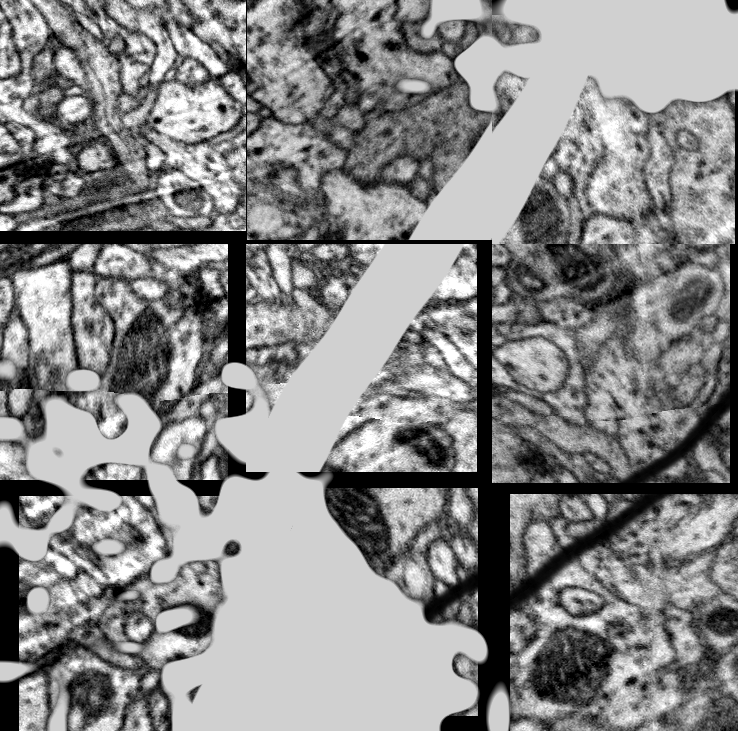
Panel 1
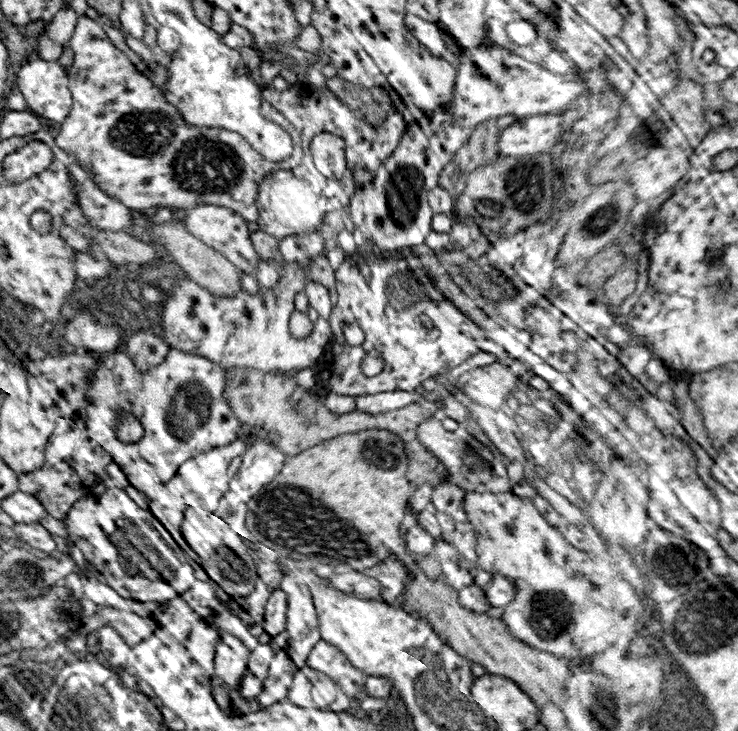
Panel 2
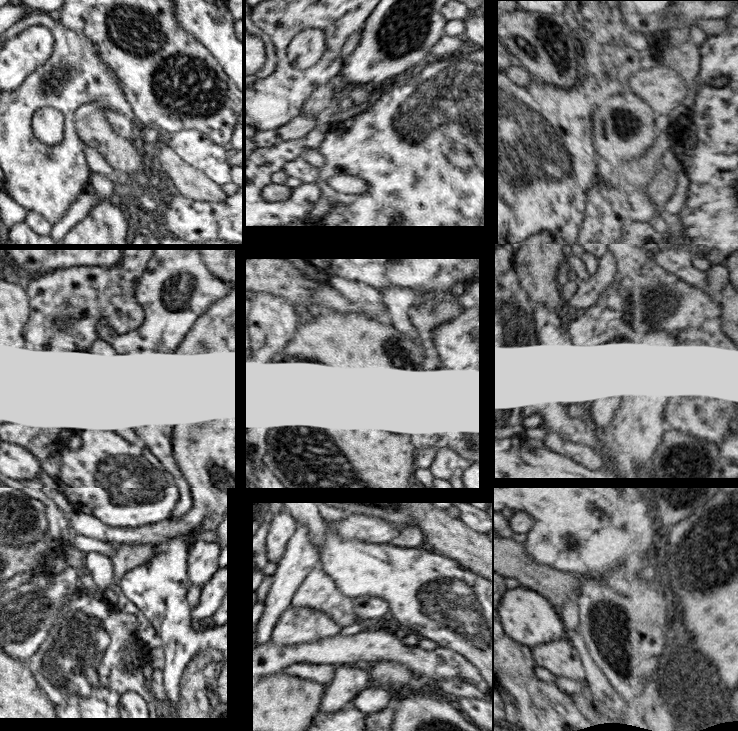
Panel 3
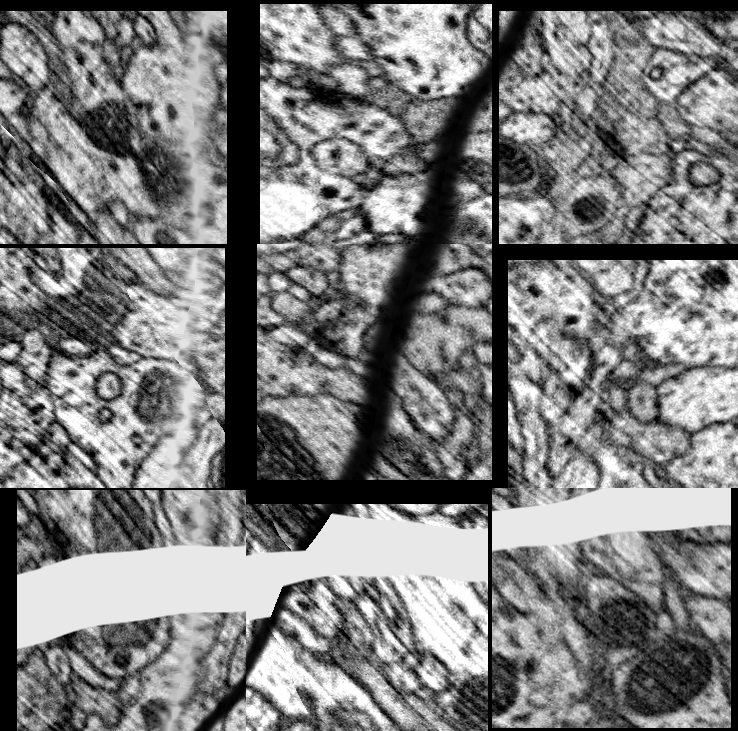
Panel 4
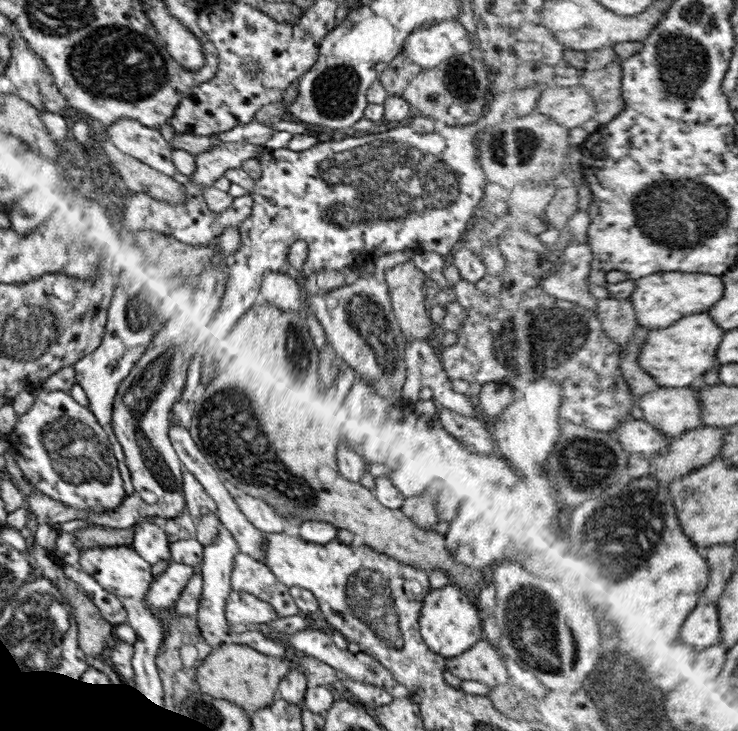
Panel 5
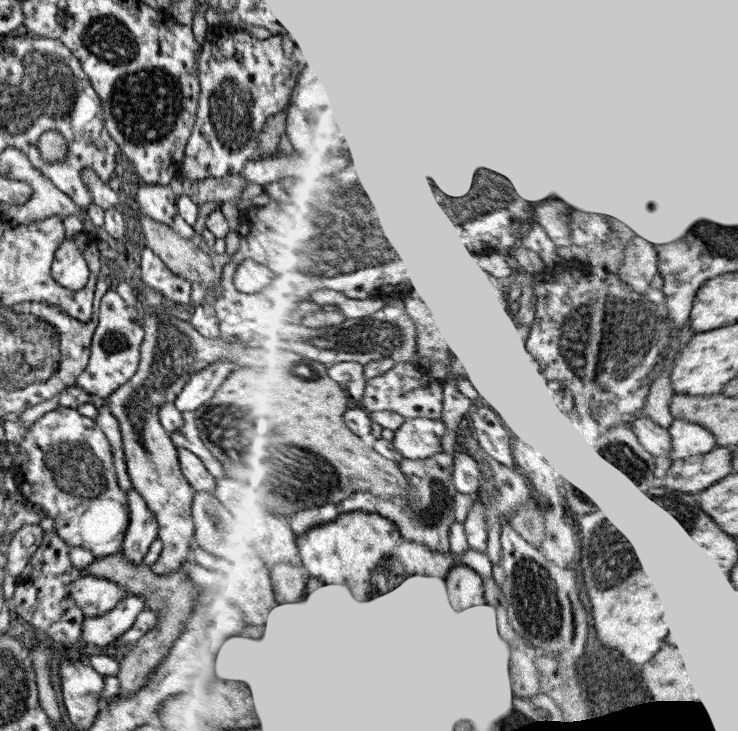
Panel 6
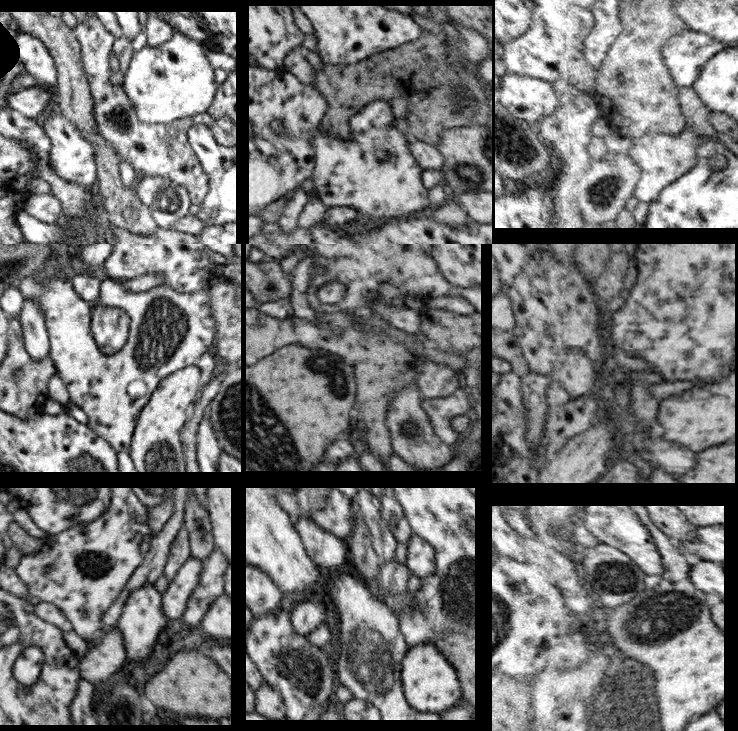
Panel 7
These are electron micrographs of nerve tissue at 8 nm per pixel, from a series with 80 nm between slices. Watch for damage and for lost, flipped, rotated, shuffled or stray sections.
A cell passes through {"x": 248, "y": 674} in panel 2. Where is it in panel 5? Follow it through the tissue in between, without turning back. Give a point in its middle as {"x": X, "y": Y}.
{"x": 165, "y": 588}

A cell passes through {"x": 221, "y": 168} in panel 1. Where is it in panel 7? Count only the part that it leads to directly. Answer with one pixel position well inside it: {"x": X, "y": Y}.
{"x": 163, "y": 150}

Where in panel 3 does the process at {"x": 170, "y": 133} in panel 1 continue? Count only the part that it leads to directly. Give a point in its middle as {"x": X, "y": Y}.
{"x": 199, "y": 1}

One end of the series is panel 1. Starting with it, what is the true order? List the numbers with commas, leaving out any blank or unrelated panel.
1, 7, 4, 2, 3, 5, 6

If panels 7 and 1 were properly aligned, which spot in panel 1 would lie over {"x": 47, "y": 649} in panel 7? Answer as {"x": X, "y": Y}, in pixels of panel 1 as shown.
{"x": 155, "y": 720}

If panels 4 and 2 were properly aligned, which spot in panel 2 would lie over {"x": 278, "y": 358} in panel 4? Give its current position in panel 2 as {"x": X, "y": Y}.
{"x": 294, "y": 411}

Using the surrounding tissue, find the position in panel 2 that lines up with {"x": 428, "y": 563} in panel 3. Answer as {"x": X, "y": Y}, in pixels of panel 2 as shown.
{"x": 398, "y": 625}

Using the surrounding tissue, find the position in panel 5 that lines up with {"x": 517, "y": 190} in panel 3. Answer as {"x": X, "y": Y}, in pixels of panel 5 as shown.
{"x": 393, "y": 214}

